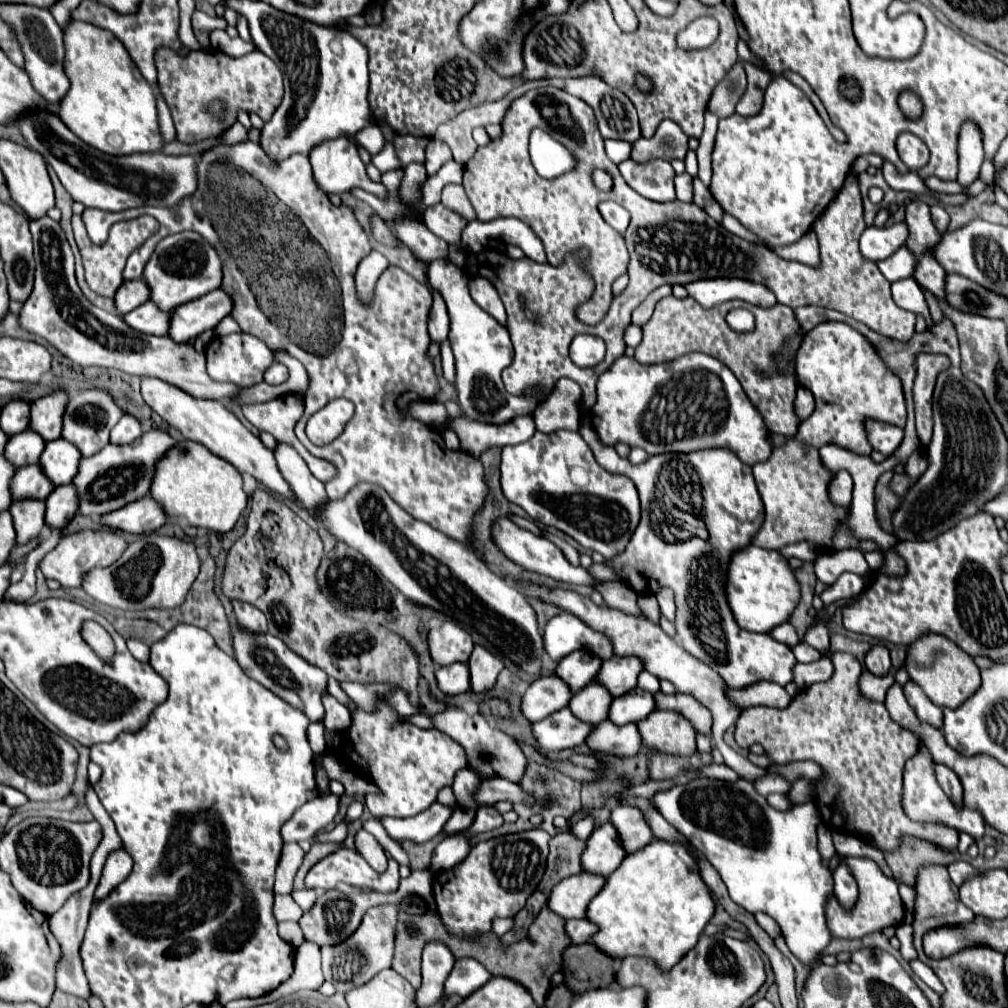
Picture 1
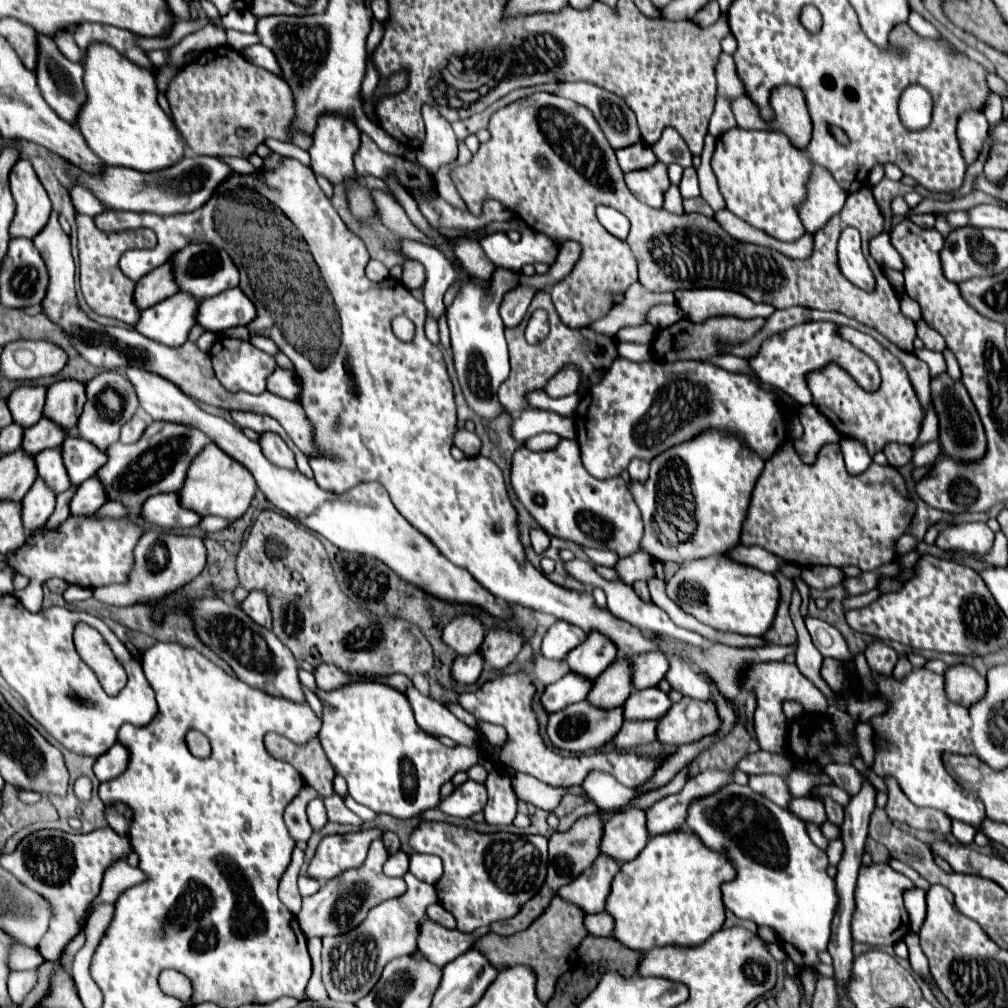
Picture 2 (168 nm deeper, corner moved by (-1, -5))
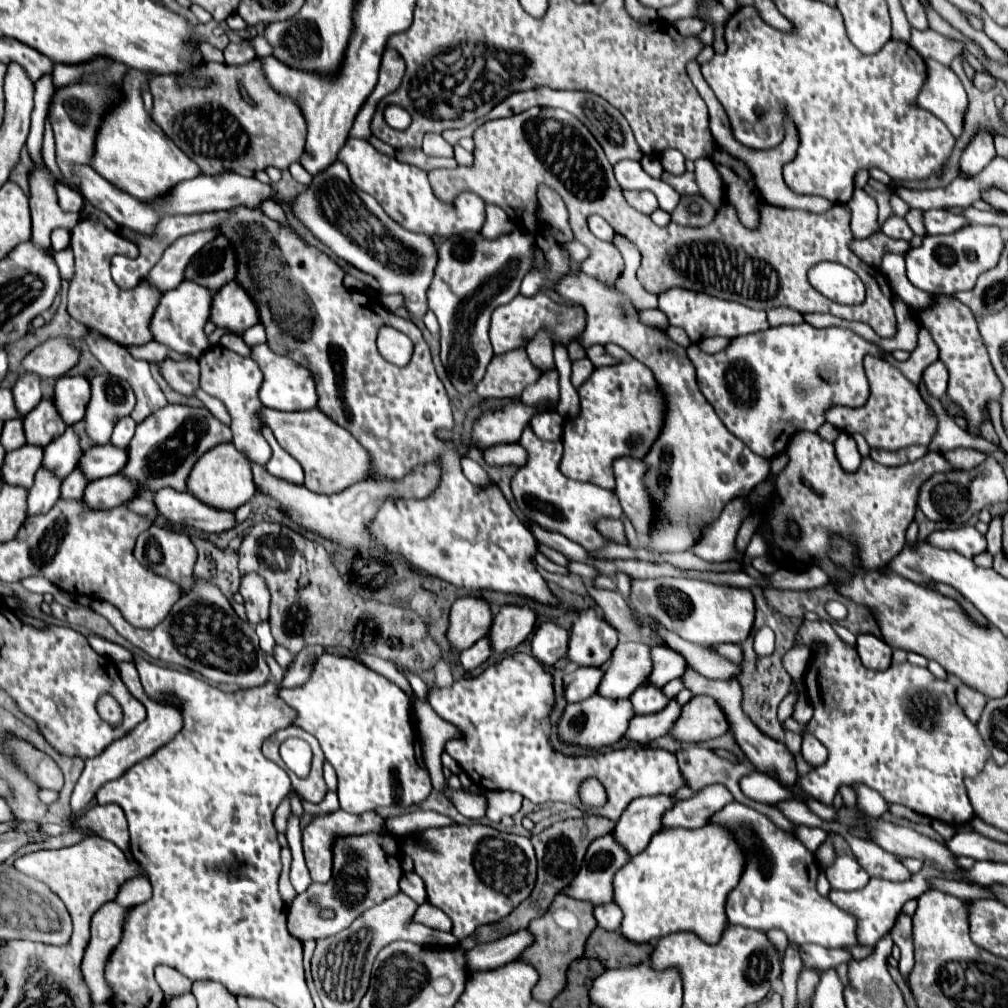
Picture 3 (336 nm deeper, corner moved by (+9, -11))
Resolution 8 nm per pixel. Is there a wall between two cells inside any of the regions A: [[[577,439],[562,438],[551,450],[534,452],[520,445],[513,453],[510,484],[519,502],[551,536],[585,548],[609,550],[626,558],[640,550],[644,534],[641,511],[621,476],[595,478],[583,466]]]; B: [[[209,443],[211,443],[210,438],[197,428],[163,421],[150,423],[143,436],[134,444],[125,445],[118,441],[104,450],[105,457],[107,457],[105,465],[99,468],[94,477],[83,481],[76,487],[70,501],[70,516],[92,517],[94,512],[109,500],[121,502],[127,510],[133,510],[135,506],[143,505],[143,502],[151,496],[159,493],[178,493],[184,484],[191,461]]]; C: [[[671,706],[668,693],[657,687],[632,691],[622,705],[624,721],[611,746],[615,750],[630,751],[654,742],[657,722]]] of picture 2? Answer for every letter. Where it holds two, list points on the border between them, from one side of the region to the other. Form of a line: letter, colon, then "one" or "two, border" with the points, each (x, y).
A: one
B: two, border (94, 477), (100, 481), (107, 500)
C: two, border (624, 720), (655, 719), (657, 721)

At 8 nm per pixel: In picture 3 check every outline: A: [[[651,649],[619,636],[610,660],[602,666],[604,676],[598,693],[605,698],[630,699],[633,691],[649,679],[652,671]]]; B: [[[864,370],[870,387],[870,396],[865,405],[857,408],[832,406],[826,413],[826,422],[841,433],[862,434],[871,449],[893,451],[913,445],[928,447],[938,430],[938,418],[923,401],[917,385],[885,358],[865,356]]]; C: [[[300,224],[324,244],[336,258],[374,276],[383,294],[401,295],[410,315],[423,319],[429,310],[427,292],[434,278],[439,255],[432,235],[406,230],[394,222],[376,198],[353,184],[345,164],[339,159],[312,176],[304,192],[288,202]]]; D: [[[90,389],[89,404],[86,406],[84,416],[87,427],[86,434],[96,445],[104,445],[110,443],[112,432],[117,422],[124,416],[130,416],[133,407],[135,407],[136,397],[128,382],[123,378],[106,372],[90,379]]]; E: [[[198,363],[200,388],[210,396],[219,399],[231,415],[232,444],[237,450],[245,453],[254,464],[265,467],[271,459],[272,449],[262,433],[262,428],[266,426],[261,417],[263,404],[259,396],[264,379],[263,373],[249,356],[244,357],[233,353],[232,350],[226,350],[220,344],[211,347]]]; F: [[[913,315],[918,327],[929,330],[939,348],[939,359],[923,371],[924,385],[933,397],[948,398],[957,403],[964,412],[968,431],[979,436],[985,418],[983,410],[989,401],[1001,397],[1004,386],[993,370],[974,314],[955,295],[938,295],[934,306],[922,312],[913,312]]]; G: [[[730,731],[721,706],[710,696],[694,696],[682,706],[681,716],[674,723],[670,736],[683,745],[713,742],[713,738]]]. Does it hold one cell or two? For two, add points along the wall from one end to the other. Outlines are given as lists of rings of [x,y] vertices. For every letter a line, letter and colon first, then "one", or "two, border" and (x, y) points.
A: one
B: one
C: one
D: one
E: one
F: two, border (940, 358), (948, 372), (946, 397)
G: one

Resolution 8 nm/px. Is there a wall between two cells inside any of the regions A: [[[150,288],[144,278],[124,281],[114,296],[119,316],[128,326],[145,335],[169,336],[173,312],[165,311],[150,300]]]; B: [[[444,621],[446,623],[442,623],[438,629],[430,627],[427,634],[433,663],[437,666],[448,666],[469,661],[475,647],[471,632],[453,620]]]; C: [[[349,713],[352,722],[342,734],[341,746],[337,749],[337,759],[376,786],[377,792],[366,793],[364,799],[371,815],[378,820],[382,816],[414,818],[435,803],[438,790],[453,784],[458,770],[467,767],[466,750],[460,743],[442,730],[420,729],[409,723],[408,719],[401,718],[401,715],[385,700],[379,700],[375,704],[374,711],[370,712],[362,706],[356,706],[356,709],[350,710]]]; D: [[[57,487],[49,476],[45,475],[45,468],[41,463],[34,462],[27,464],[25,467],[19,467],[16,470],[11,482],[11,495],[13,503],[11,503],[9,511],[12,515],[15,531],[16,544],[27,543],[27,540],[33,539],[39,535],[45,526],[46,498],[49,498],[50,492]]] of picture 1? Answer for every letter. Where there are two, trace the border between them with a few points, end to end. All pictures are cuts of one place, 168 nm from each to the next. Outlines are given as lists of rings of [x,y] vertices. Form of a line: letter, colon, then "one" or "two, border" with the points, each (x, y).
A: two, border (149, 300), (135, 308), (122, 315)
B: one
C: one
D: two, border (13, 500), (22, 497), (44, 500)

